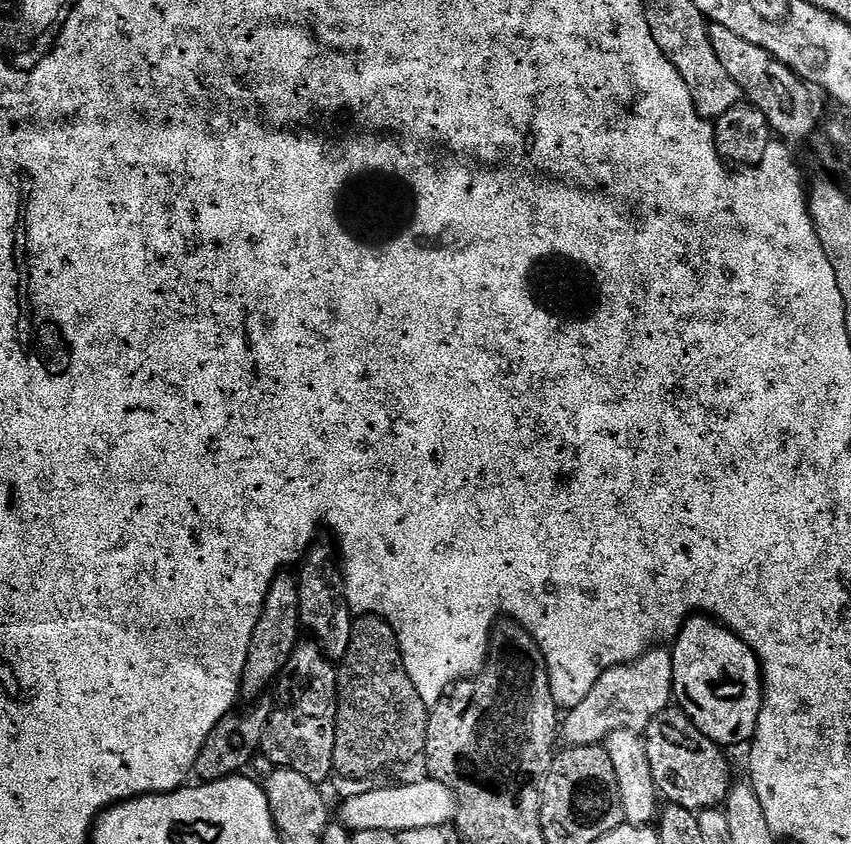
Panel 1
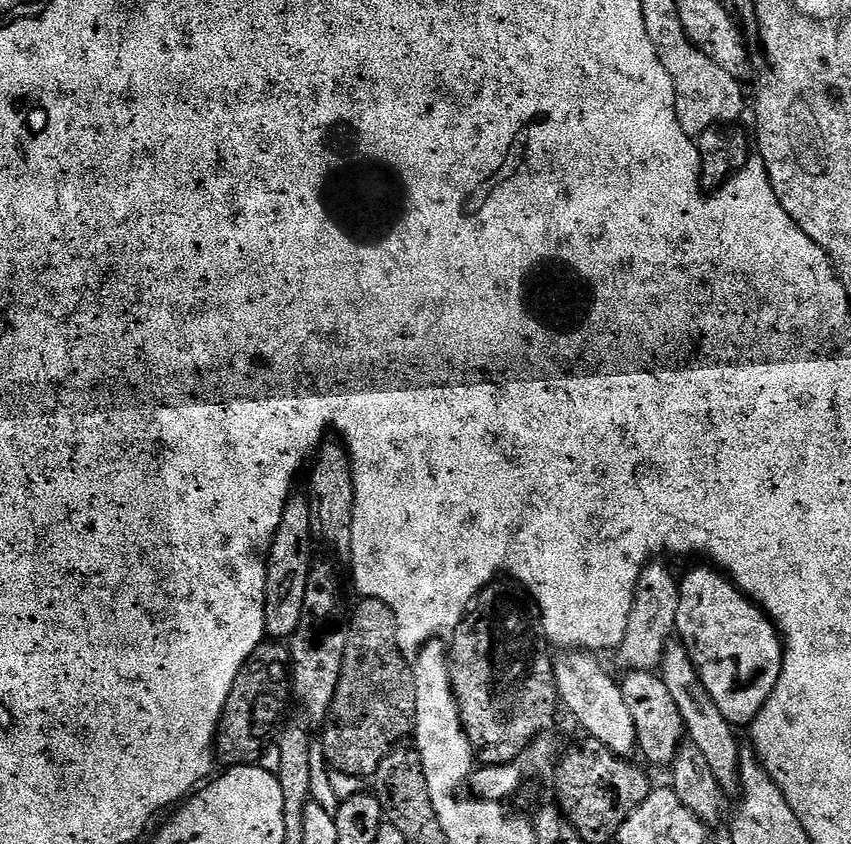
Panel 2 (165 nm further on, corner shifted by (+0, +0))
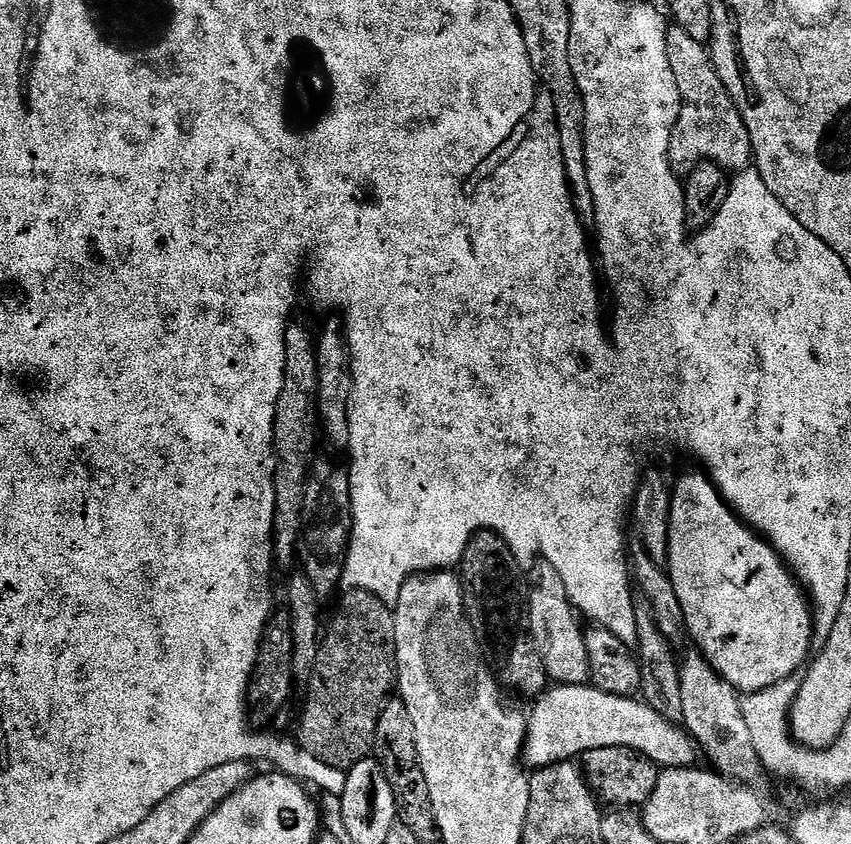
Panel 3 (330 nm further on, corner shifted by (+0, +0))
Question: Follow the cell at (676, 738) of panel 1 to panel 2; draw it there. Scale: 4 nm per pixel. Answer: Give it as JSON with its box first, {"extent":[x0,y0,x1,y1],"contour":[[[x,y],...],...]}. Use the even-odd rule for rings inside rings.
{"extent":[619,671,685,765],"contour":[[[629,671],[625,680],[619,681],[622,698],[626,698],[626,707],[630,710],[630,718],[634,718],[636,746],[639,755],[644,755],[652,764],[671,765],[677,748],[685,739],[684,723],[678,706],[674,706],[674,698],[670,698],[670,690],[666,690],[666,682],[655,671]]]}

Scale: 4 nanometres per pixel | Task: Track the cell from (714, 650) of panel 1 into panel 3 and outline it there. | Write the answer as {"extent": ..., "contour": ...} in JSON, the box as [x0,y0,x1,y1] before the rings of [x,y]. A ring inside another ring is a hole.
{"extent":[666,471,814,694],"contour":[[[703,471],[688,472],[672,488],[672,505],[670,506],[670,534],[668,535],[668,559],[666,571],[674,582],[674,594],[678,594],[678,602],[682,606],[684,615],[684,627],[687,635],[692,636],[695,647],[714,666],[716,673],[723,678],[737,693],[751,694],[761,692],[770,686],[774,686],[783,680],[793,679],[805,667],[809,659],[811,644],[814,644],[814,633],[812,630],[812,612],[810,601],[805,589],[801,588],[796,577],[788,570],[784,559],[774,551],[771,544],[752,528],[749,528],[735,512],[729,508],[727,502],[720,497],[716,485],[708,479]]]}

